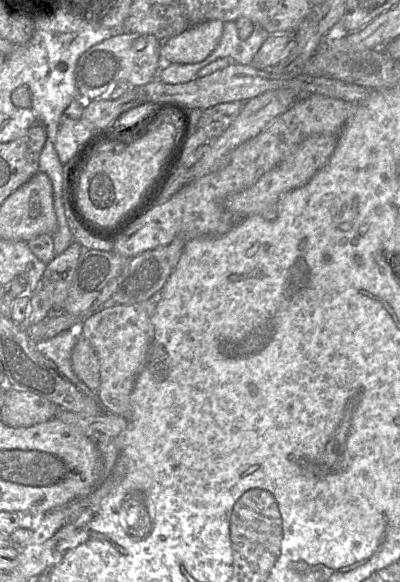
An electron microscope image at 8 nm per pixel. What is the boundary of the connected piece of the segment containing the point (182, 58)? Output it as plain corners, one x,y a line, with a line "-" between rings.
220,20
207,21
161,41
161,66
163,63
190,64
203,61
217,47
223,25
224,22

